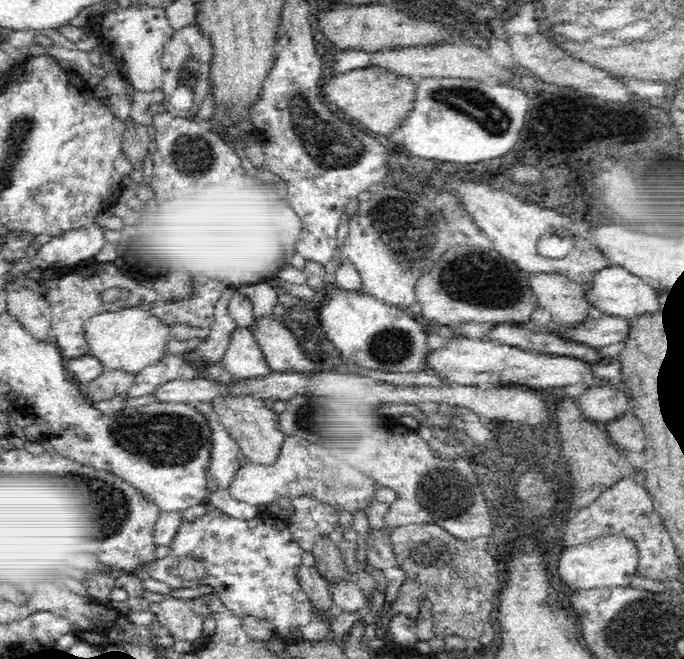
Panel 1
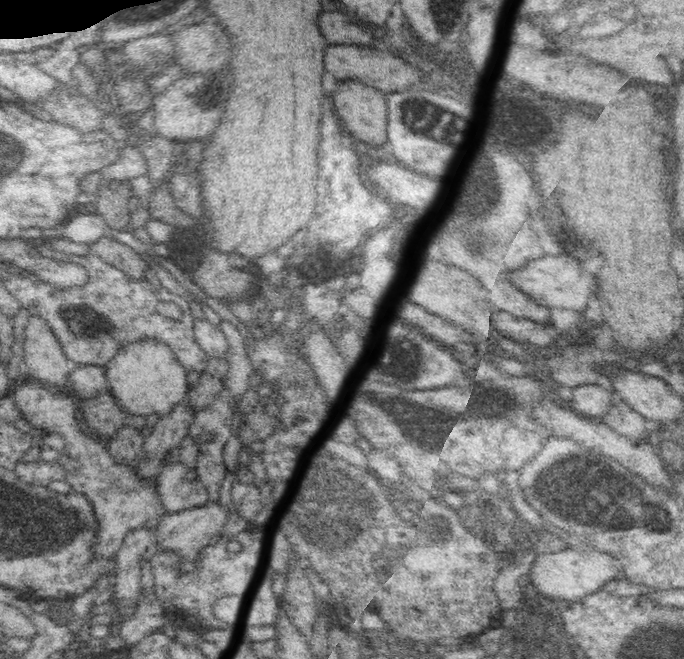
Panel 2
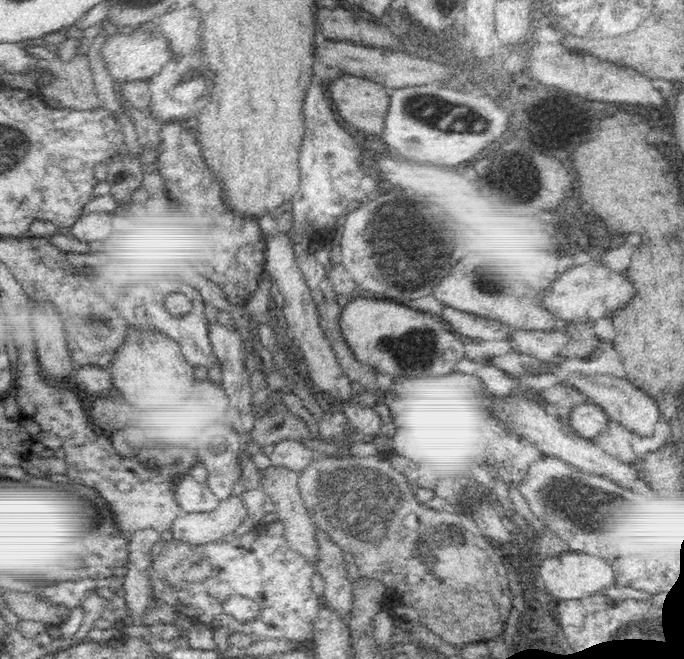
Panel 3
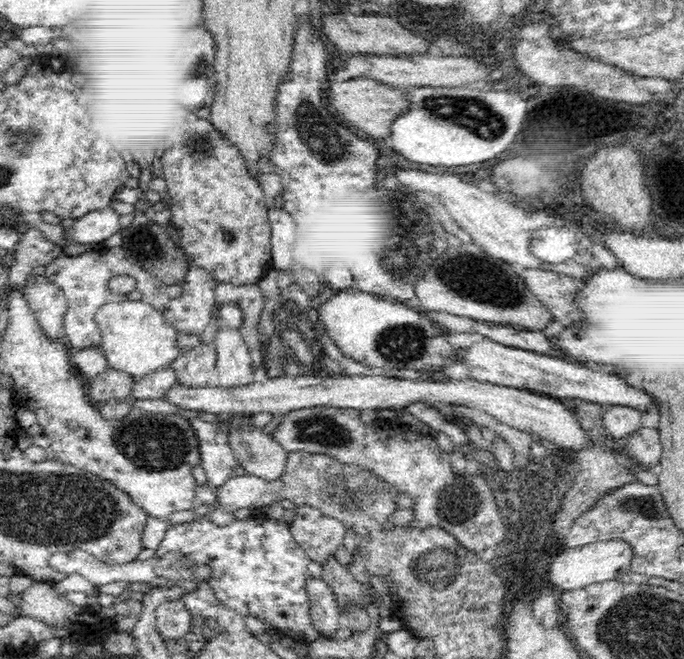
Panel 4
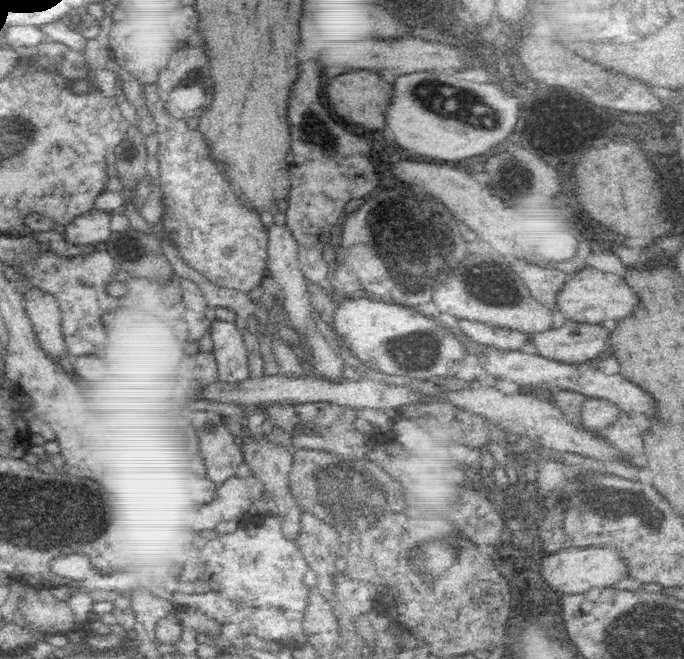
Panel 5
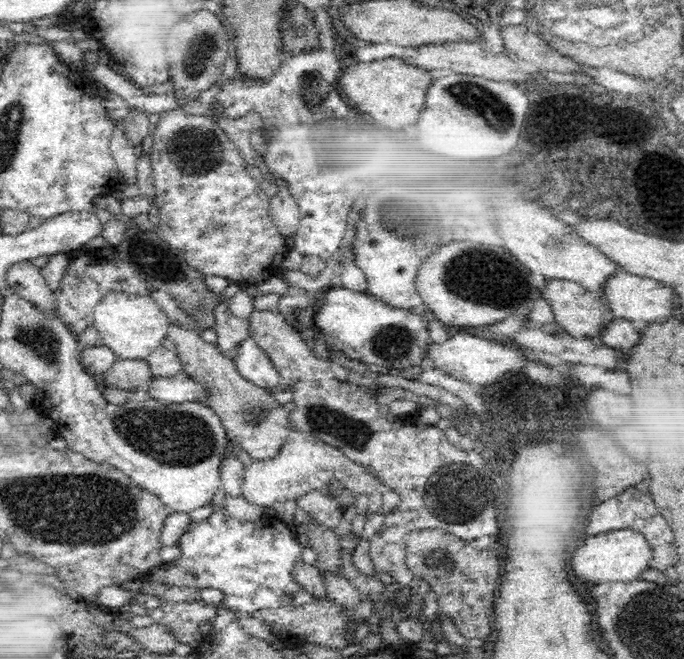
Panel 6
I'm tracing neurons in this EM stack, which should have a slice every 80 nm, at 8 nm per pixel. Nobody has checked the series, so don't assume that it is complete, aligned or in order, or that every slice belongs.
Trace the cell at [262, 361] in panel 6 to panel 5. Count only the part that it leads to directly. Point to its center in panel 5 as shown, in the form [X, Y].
[231, 352]

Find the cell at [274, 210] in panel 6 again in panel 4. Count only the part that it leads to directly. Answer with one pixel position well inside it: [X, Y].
[283, 223]

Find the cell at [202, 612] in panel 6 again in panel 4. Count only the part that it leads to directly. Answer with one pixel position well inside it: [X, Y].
[173, 620]

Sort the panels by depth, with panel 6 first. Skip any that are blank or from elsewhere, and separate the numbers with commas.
6, 1, 4, 5, 3, 2

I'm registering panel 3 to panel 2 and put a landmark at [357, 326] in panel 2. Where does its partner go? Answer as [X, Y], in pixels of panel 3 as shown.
[337, 304]

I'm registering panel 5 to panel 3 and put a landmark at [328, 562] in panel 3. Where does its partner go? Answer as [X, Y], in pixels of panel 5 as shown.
[320, 563]

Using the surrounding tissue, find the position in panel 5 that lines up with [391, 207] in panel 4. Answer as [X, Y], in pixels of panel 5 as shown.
[402, 206]

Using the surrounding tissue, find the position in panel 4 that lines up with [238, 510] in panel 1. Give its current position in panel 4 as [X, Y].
[237, 512]

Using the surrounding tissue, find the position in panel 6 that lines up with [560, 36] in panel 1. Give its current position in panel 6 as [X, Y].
[555, 34]

